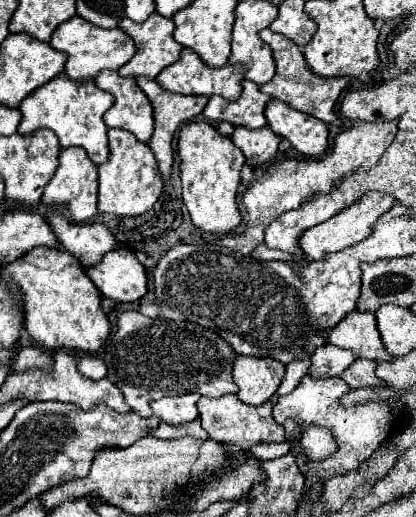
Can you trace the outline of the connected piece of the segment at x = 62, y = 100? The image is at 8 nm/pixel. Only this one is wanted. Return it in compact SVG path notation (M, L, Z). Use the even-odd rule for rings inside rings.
M58 74L50 82L42 84L34 94L28 94L22 104L22 122L18 126L18 134L32 134L40 128L52 128L60 140L60 146L80 146L86 150L88 158L98 166L108 160L108 138L102 116L106 110L114 106L114 96L110 92L100 90L92 80L76 82L64 74Z

